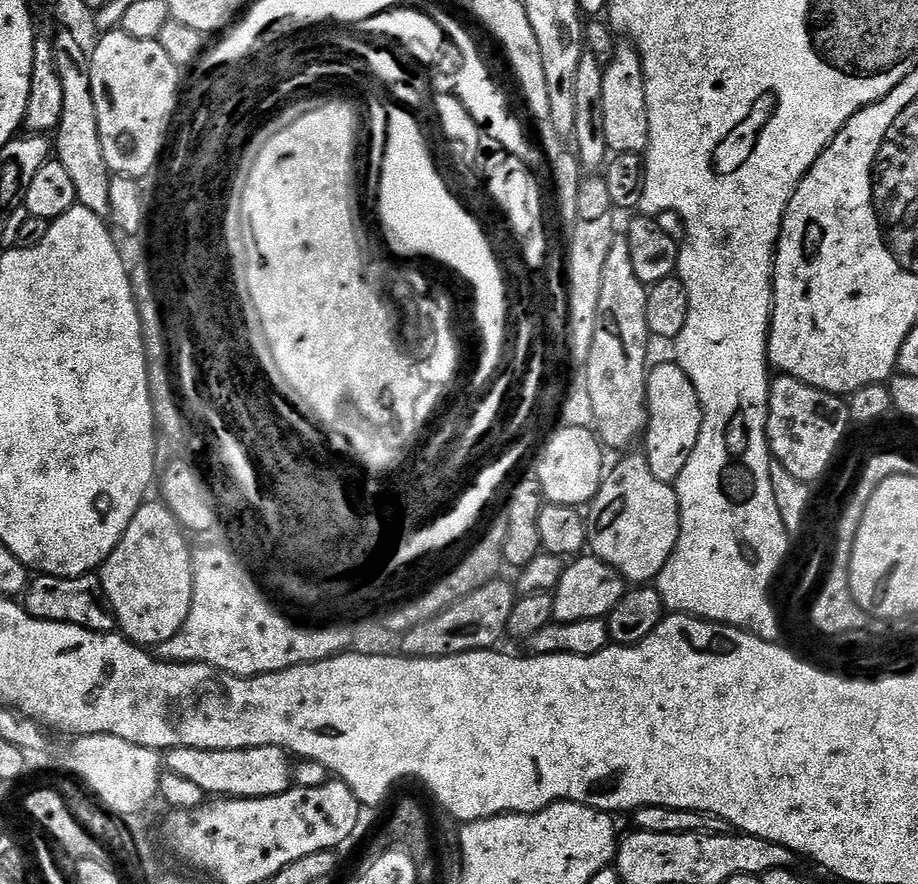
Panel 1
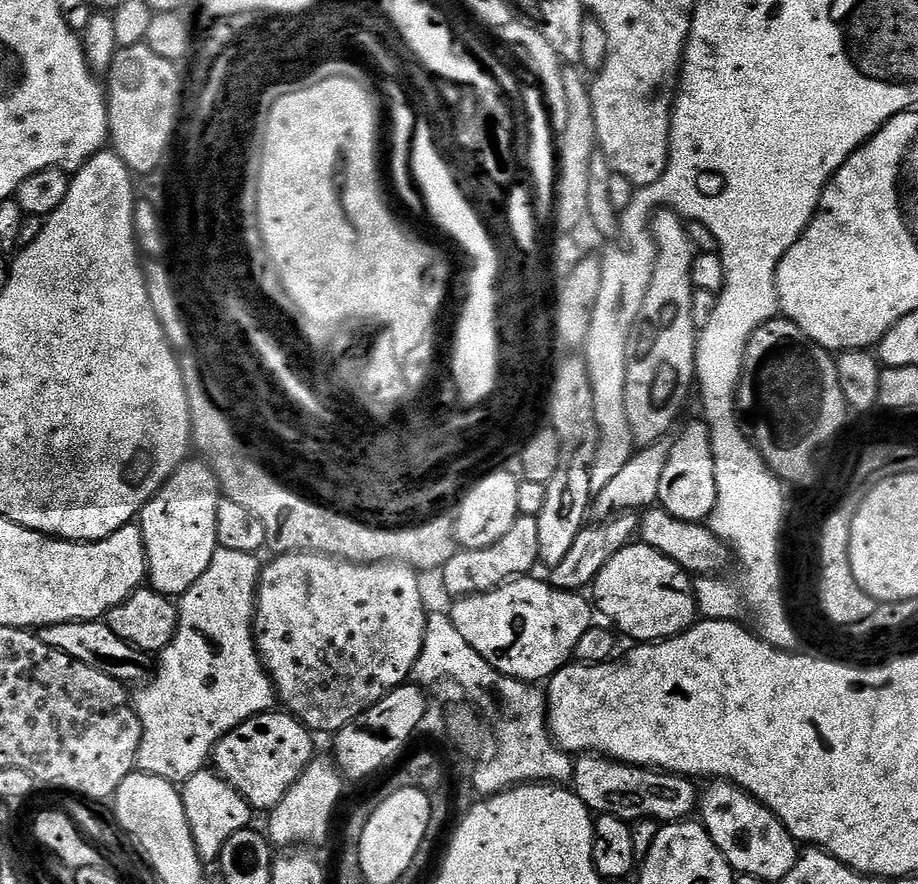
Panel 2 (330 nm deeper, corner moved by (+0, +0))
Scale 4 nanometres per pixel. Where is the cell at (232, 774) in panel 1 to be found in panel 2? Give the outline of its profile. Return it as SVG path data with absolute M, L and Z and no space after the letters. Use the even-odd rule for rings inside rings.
M205 766L198 774L183 781L180 797L186 810L186 822L190 822L190 834L196 843L200 859L205 862L219 861L229 838L253 823L254 809L248 799L211 767Z

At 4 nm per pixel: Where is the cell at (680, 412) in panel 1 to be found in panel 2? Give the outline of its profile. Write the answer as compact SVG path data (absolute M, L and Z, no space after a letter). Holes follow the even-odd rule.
M699 423L686 425L680 437L671 441L672 449L666 462L666 471L662 473L658 504L676 518L704 522L716 505L718 486L714 478L714 450L710 442L710 430L707 423Z

